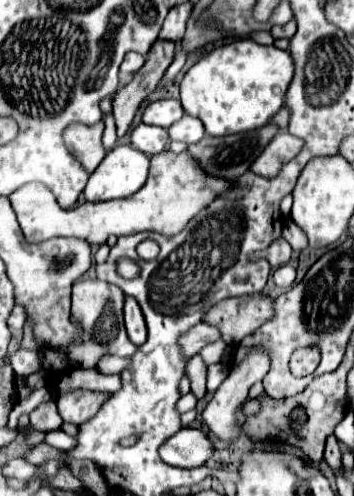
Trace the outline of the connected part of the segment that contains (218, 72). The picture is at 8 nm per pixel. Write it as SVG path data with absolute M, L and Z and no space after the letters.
M237 38L231 44L211 50L189 68L181 80L181 104L185 116L169 128L169 138L195 144L205 132L211 136L225 136L267 126L283 106L293 70L295 66L289 52L279 50L277 46L261 46L251 38Z

